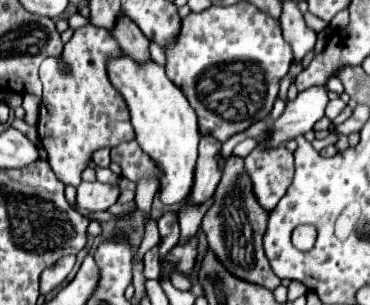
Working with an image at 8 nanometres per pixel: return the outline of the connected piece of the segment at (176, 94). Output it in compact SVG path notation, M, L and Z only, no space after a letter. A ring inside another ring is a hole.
M122 53L120 57L112 57L106 65L108 79L118 89L130 109L132 125L136 131L136 141L144 153L158 161L162 169L160 183L160 199L166 205L174 205L186 201L194 183L194 165L198 159L198 123L196 113L190 109L184 93L166 77L164 67L150 61L136 61L130 55Z

